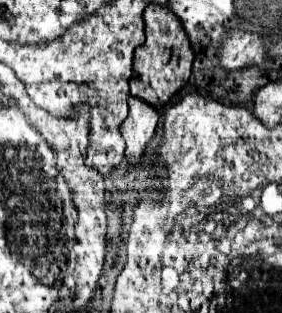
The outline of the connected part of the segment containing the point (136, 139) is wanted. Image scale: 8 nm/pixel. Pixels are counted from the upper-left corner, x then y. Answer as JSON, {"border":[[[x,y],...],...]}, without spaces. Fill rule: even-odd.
{"border":[[[129,99],[129,115],[121,125],[123,139],[127,143],[127,163],[141,165],[145,161],[145,149],[155,135],[159,113],[155,107],[143,103],[141,99]]]}

